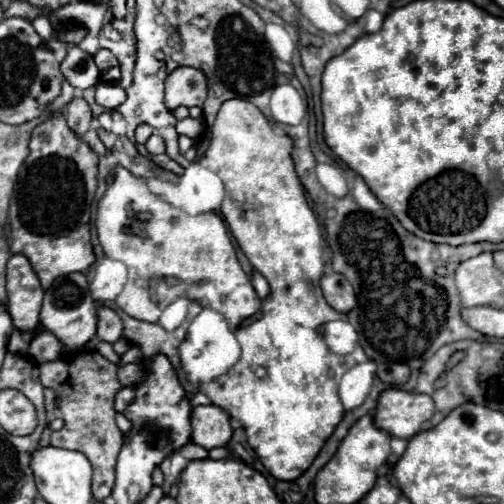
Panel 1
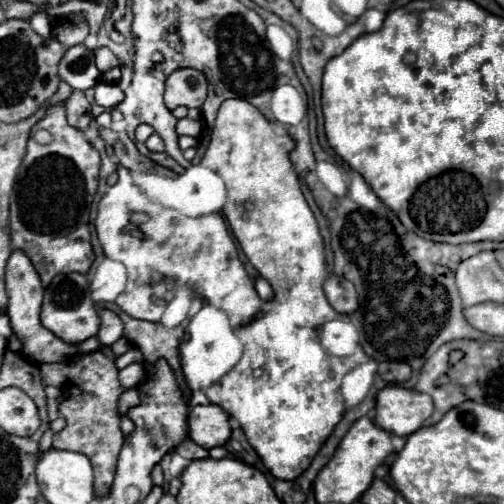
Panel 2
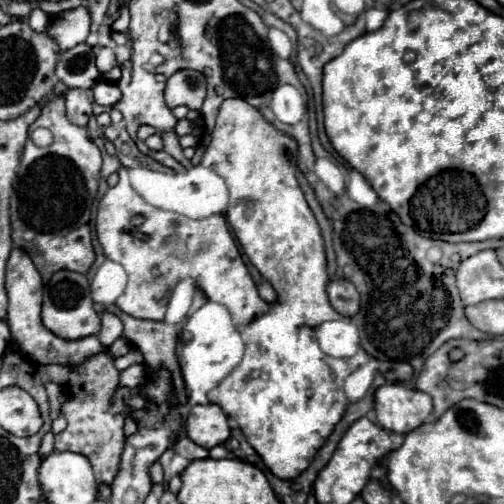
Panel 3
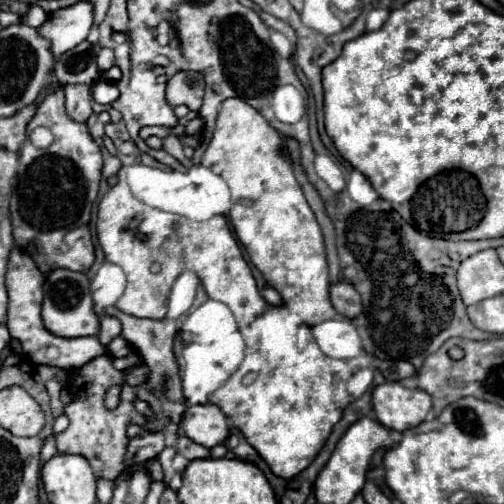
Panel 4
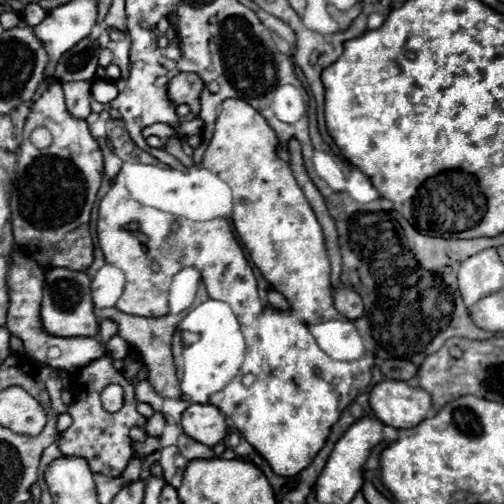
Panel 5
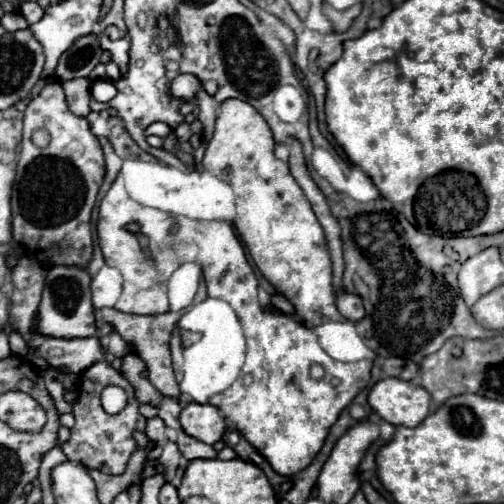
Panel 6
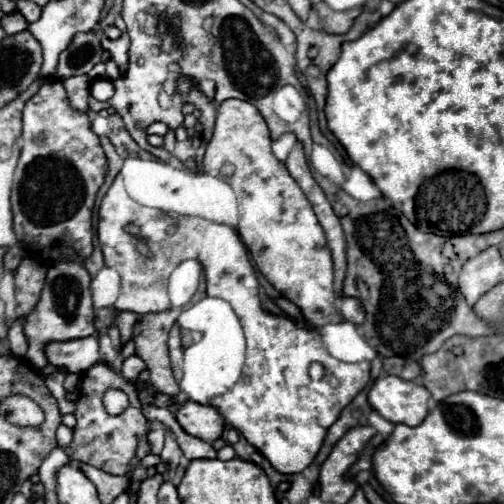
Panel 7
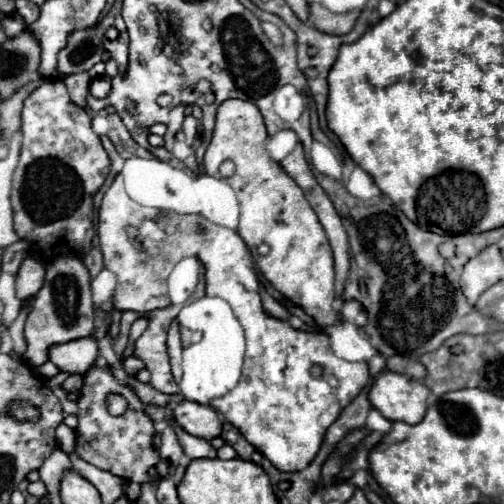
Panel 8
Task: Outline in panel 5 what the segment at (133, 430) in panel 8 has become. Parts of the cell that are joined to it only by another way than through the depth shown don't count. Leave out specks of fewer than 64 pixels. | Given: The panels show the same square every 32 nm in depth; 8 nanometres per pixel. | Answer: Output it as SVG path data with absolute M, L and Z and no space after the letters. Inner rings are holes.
M102 358L98 362L92 362L86 366L80 374L76 374L78 386L76 386L76 400L70 404L68 414L74 418L74 424L66 430L66 438L58 438L58 446L64 452L64 456L72 458L84 458L90 466L92 472L100 472L106 476L120 476L132 458L132 438L130 438L130 428L146 426L146 418L138 414L136 410L136 398L134 398L134 386L122 376L120 370L112 366L110 358ZM110 372L110 374L106 374ZM106 384L120 384L124 388L124 406L120 412L106 414L100 402L100 394L106 388ZM118 424L118 426L116 426ZM66 444L66 448L64 448Z

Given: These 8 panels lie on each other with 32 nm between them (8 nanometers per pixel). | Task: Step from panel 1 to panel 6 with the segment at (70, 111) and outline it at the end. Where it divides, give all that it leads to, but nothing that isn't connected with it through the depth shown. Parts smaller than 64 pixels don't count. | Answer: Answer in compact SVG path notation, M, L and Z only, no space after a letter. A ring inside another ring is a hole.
M74 78L74 80L66 80L62 82L64 92L66 92L66 100L68 100L68 108L78 114L78 116L88 116L90 112L90 80L88 78Z

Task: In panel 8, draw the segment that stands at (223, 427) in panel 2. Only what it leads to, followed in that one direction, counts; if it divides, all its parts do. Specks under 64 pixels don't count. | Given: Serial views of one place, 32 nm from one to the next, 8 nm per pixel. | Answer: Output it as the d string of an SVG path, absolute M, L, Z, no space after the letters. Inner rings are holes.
M184 400L174 408L172 416L174 422L178 422L178 426L184 428L188 434L204 440L212 440L222 432L222 418L212 406Z

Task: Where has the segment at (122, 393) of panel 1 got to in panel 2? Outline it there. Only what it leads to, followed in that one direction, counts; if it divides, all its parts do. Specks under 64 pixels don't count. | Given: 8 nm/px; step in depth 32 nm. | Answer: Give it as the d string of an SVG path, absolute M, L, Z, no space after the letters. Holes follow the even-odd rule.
M132 388L132 390L126 390L119 399L119 406L118 410L120 414L126 415L126 411L128 411L129 408L138 405L140 402L138 390L135 388Z

